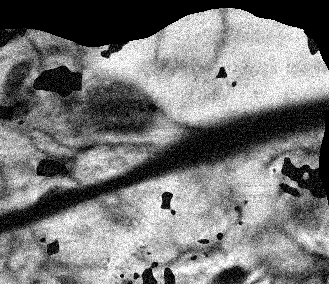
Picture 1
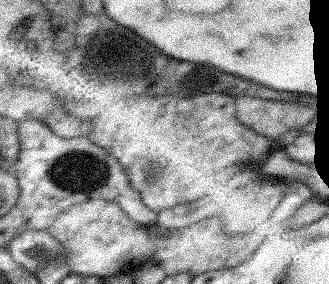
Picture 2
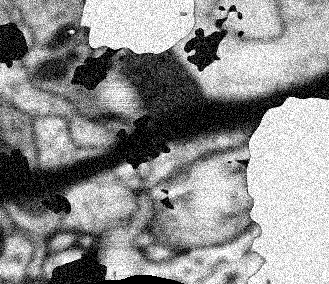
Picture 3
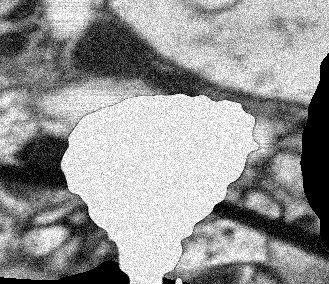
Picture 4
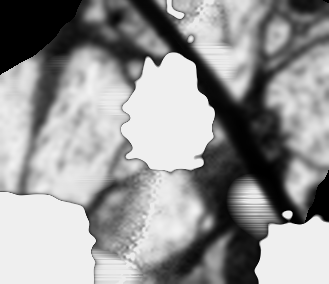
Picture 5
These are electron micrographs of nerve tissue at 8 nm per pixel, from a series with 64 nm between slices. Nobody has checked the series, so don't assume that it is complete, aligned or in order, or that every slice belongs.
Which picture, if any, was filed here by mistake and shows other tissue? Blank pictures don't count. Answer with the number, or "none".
5

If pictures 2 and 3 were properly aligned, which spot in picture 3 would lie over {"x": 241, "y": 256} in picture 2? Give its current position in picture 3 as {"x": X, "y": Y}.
{"x": 230, "y": 233}

